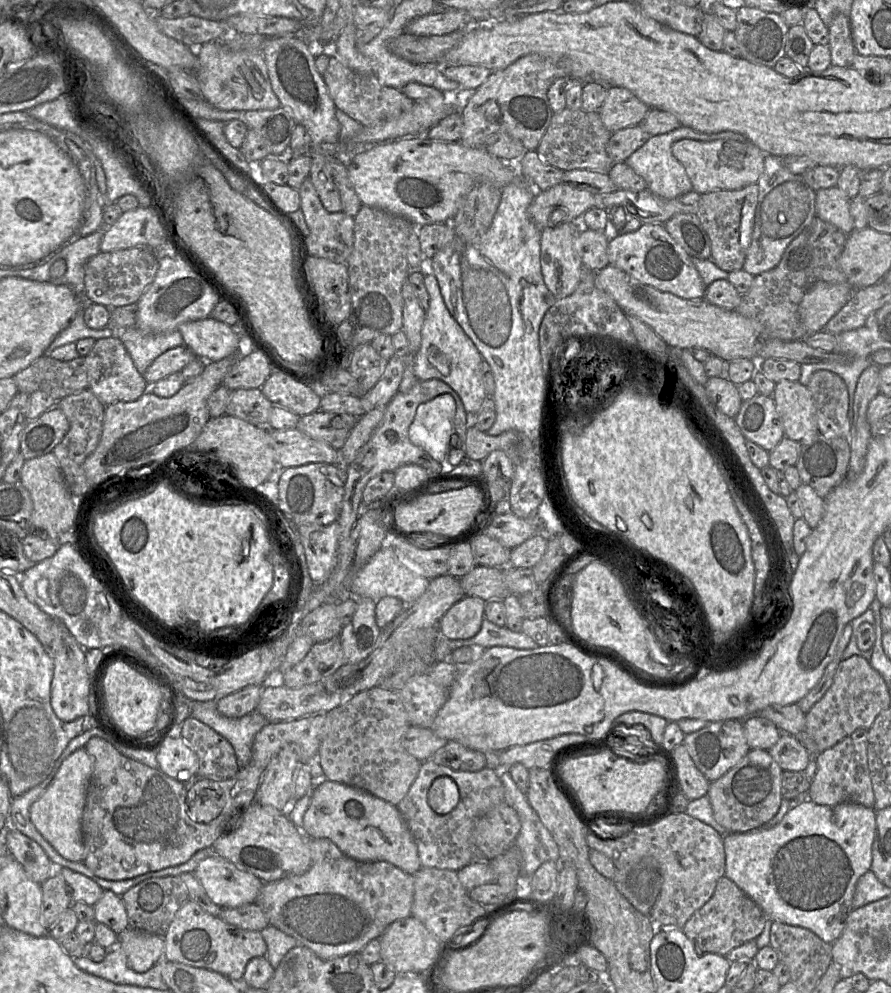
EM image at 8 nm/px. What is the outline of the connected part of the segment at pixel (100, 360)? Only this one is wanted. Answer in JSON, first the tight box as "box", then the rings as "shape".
{"box":[85,338,149,405],"shape":[[[118,338],[96,340],[91,351],[85,356],[88,388],[105,405],[116,402],[132,402],[149,390],[149,384],[136,369],[126,347]]]}

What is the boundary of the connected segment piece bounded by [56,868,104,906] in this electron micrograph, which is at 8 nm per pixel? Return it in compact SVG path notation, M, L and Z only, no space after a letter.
M58 868L66 883L66 891L72 903L83 902L89 906L94 906L104 890L92 879L68 868Z

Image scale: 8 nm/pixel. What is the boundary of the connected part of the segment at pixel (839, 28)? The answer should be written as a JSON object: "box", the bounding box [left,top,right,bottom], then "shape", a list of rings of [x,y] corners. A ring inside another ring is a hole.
{"box":[828,13,856,66],"shape":[[[838,13],[832,18],[828,25],[828,46],[831,65],[851,66],[856,50],[848,16]]]}

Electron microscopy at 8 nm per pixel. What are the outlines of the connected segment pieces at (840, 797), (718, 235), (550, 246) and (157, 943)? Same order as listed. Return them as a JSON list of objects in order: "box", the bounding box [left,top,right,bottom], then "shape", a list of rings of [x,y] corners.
[{"box":[808,729,875,809],"shape":[[[857,729],[833,747],[816,754],[816,774],[808,790],[808,798],[820,805],[856,803],[873,809],[875,797],[867,762],[867,745],[868,730]]]},{"box":[696,183,758,273],"shape":[[[753,183],[737,190],[708,192],[702,194],[699,200],[696,215],[710,238],[711,259],[728,273],[743,270],[751,243],[758,195],[758,185]]]},{"box":[540,220,582,300],"shape":[[[578,220],[544,228],[540,233],[541,272],[556,300],[572,294],[582,277],[582,261],[577,253]]]},{"box":[118,928,164,973],"shape":[[[127,928],[118,935],[127,966],[137,973],[144,973],[163,960],[164,937]]]}]

